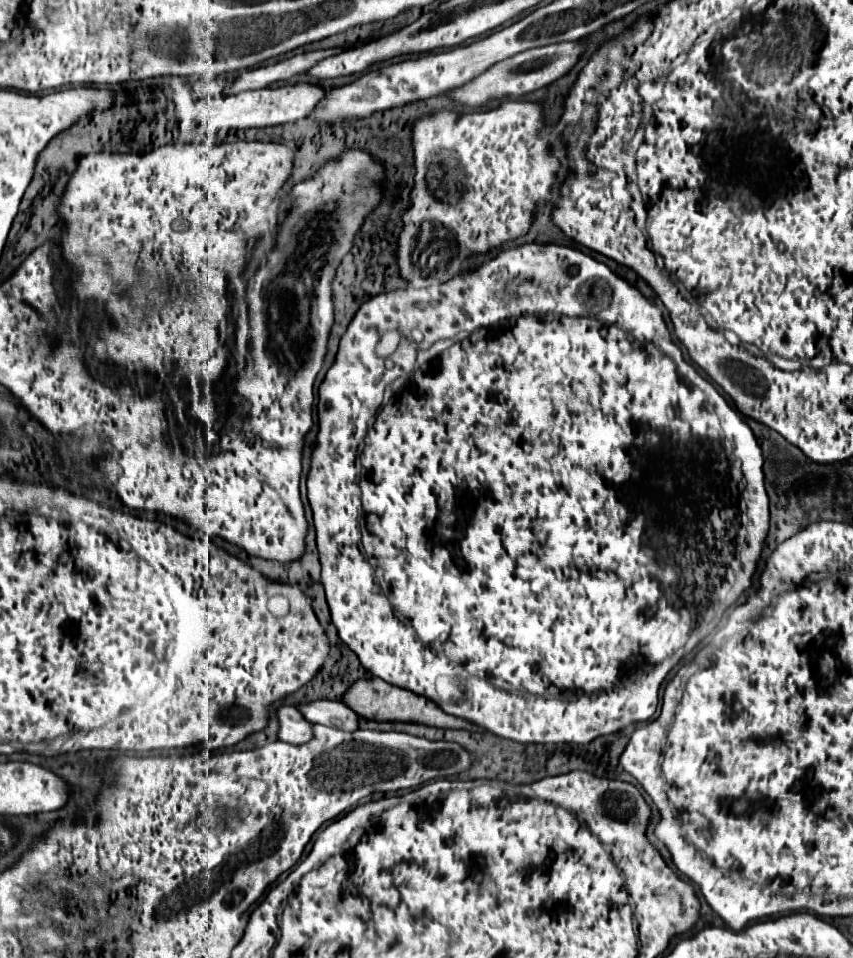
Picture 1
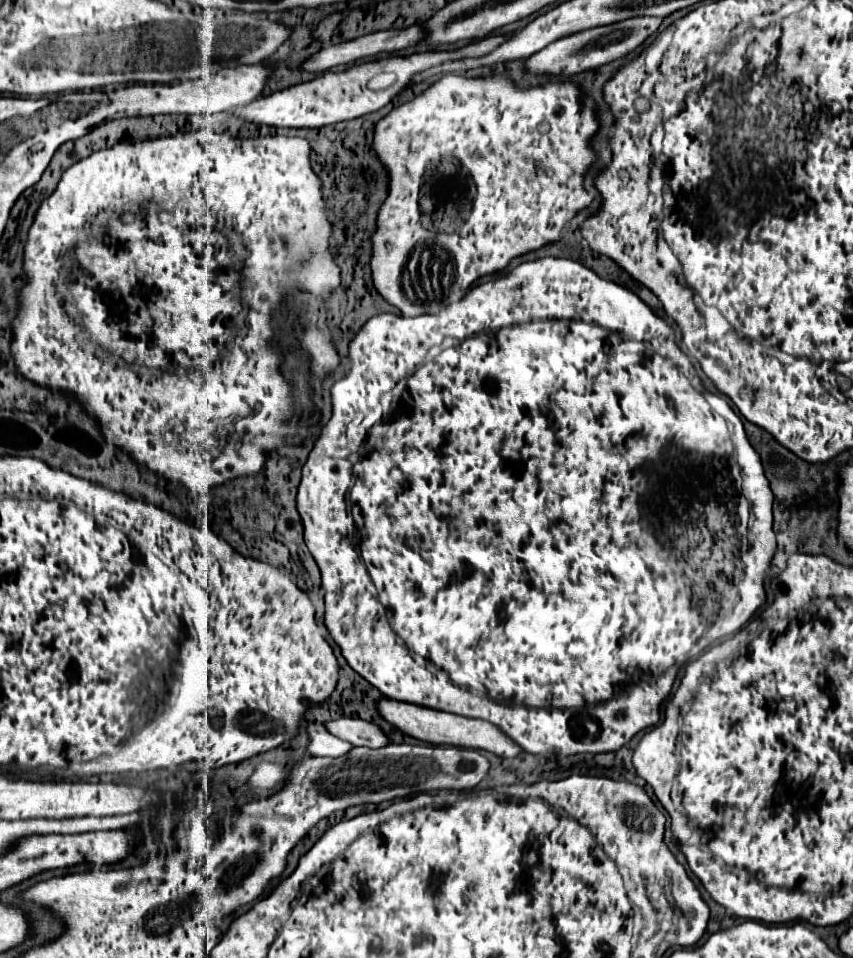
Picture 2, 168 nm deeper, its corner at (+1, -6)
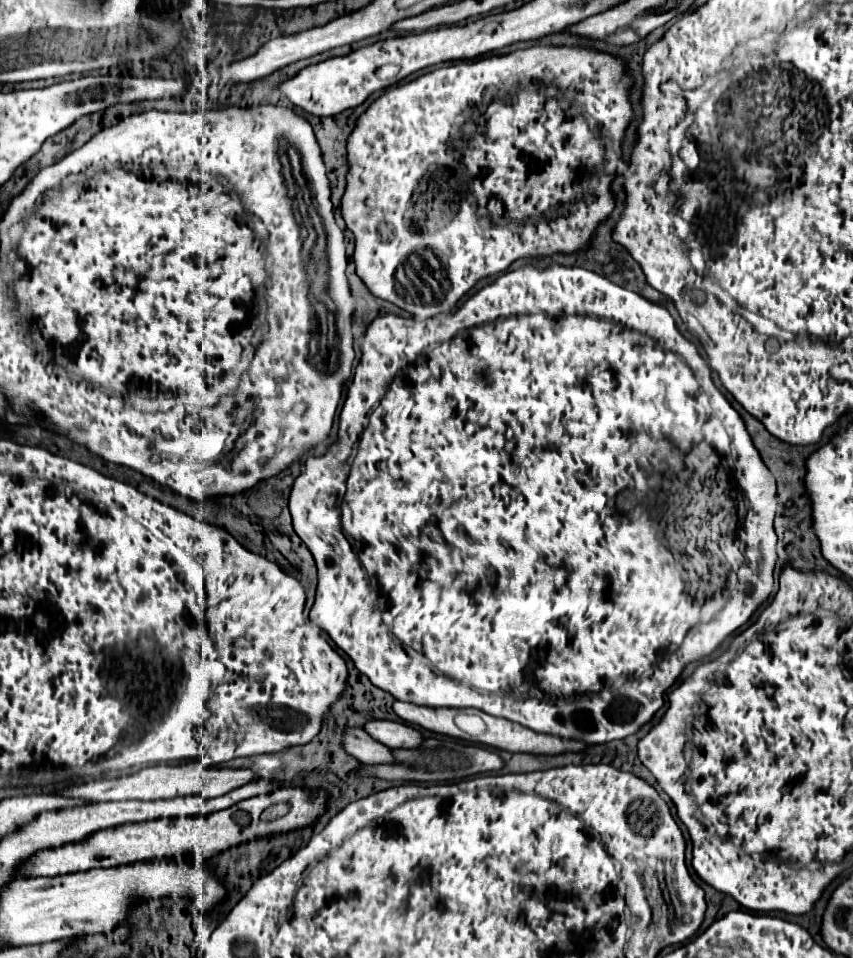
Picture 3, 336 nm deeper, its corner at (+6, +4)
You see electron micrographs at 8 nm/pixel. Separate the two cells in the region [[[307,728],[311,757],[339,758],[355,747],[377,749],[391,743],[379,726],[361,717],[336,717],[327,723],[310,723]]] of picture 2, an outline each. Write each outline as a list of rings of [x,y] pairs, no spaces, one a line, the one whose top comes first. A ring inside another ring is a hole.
[[[336,717],[324,723],[326,729],[334,736],[347,740],[355,747],[377,749],[391,743],[389,735],[371,721],[361,717]]]
[[[310,723],[307,728],[310,736],[307,750],[310,752],[311,757],[344,757],[351,752],[351,749],[355,748],[347,740],[342,740],[339,736],[331,734],[324,726],[324,723]]]

